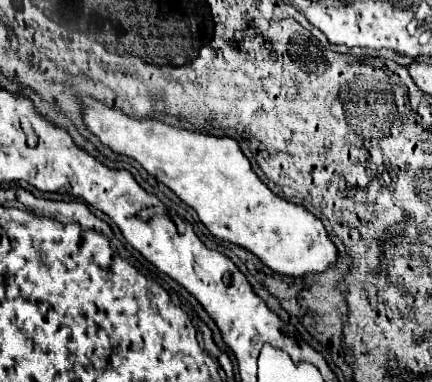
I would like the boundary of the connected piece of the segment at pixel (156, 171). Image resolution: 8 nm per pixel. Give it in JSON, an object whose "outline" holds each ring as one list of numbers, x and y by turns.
{"outline":[[82,95,82,103,86,105,84,109,84,121,92,133,100,137,100,141,110,147,116,153,128,155,136,159,152,177,156,177,160,183,170,187,186,205,190,205,200,221,206,225,206,229,224,241,236,243,248,251,252,251,266,267,280,275,288,277,304,277,304,275,316,275,324,273,332,265,338,263,338,249,330,241,326,227,322,221,304,209,302,205,294,205,290,201,280,199,276,193,272,193,252,171,248,159,240,151,238,143,232,137,214,137,214,135,204,135,204,133,192,133,180,127,166,125,162,121,154,119,130,119,122,111,110,109,102,103,98,103,90,95]]}

